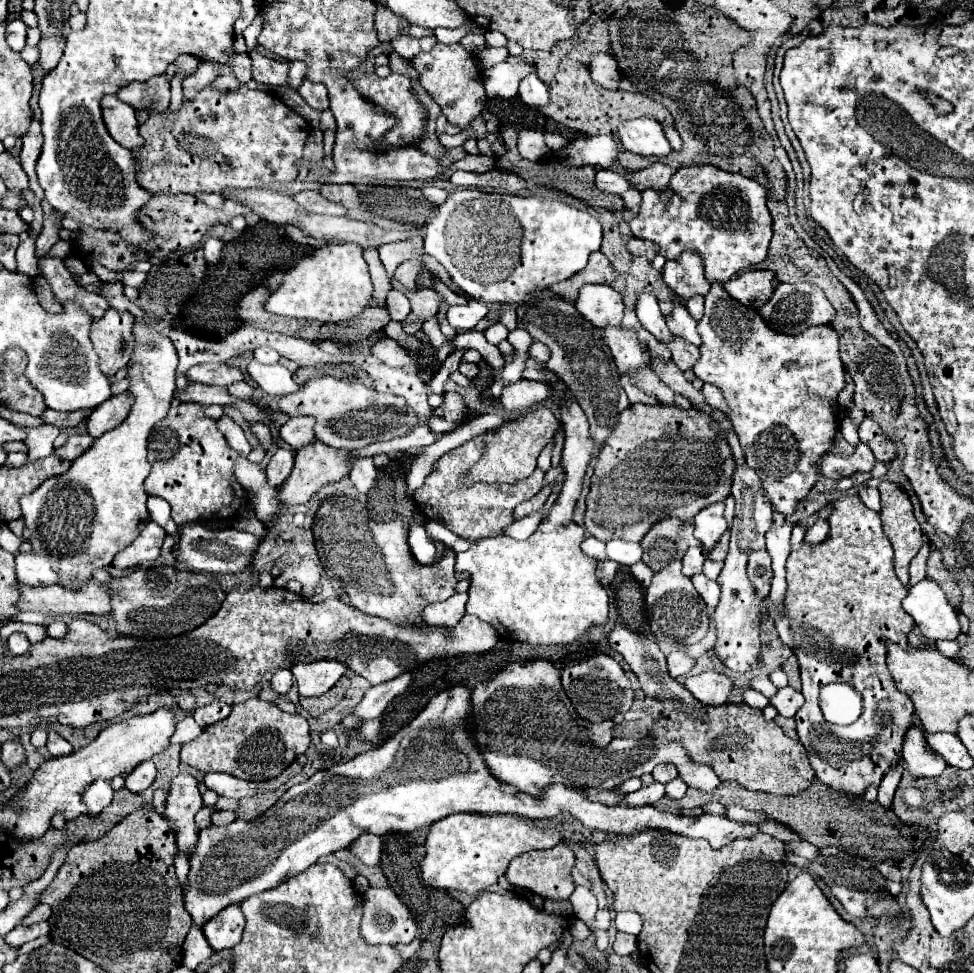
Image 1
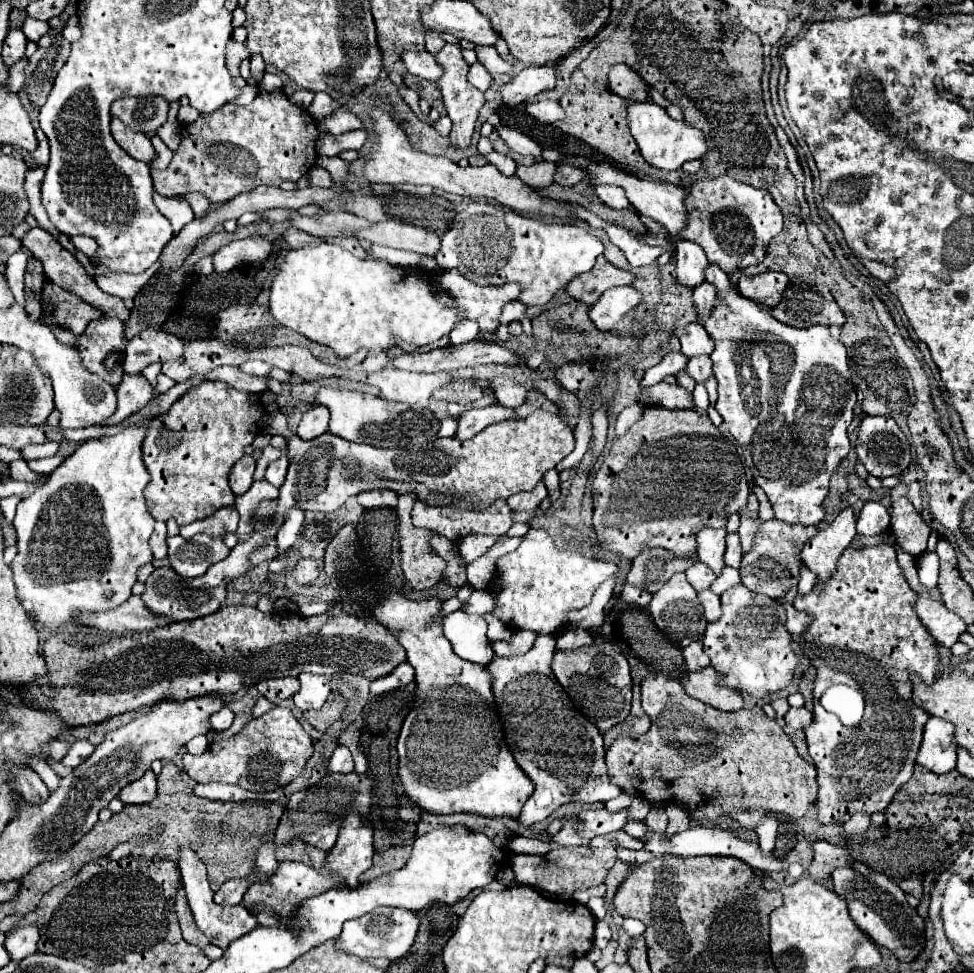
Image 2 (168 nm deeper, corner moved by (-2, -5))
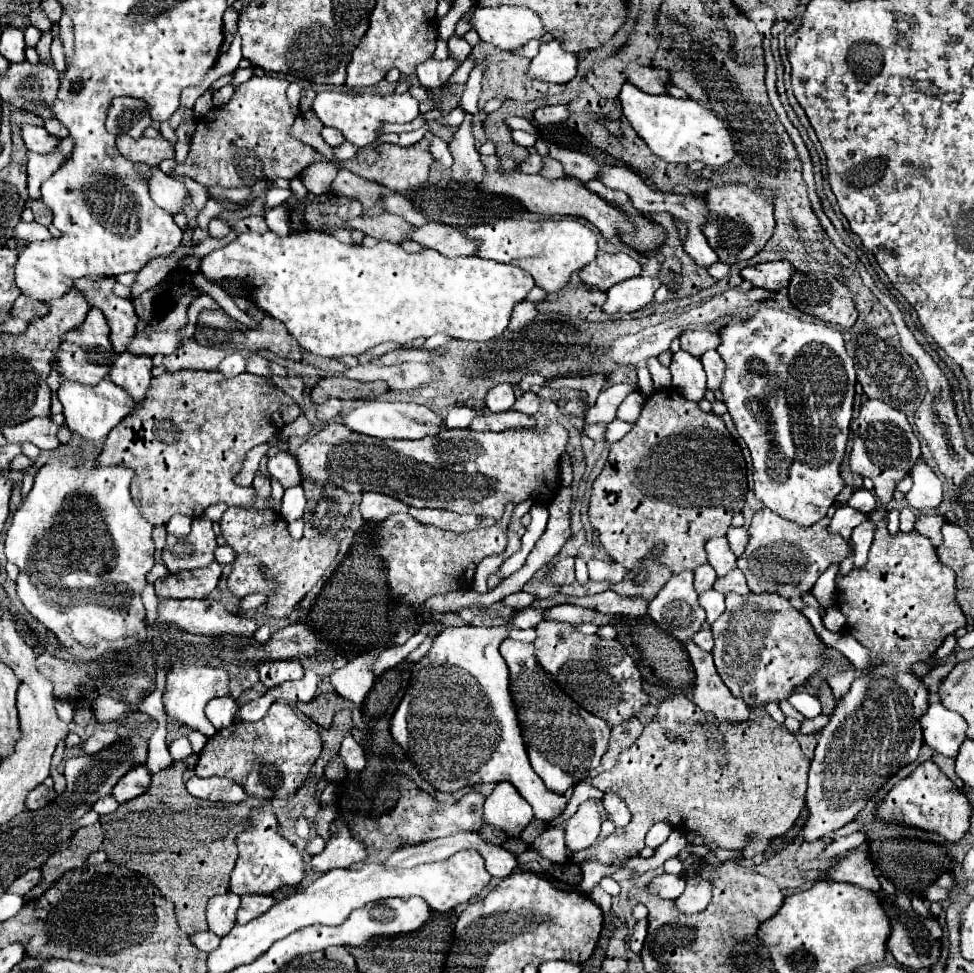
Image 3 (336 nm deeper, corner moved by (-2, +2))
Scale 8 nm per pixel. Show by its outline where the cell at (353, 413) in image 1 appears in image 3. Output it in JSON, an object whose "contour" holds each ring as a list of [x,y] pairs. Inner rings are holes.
{"contour":[[[380,400],[360,402],[342,418],[342,422],[350,430],[360,434],[368,434],[374,438],[402,438],[402,440],[418,440],[430,434],[438,434],[442,428],[442,420],[428,406],[406,402],[380,402]]]}

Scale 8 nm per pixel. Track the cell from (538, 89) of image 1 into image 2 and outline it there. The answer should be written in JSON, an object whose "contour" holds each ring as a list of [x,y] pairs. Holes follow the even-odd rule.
{"contour":[[[538,101],[538,103],[528,103],[526,111],[536,117],[540,123],[554,123],[554,121],[562,121],[566,115],[564,115],[564,109],[560,107],[558,101]]]}

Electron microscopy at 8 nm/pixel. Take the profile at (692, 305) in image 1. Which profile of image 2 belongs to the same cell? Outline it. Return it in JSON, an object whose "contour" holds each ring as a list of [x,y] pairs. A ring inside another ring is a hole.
{"contour":[[[702,283],[694,289],[694,303],[698,307],[698,311],[710,311],[714,307],[716,301],[716,289],[710,283]]]}

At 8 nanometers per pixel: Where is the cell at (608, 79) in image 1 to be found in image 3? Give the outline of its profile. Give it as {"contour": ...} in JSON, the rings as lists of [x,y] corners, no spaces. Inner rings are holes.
{"contour":[[[636,62],[626,64],[624,76],[626,76],[626,82],[634,84],[638,90],[642,90],[646,94],[664,94],[666,92],[664,86],[670,82],[668,70],[660,70],[660,68],[652,68],[652,66],[640,66]]]}

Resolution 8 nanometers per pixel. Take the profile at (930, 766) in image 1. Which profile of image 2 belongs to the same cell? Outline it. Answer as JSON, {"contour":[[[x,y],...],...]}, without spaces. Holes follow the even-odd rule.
{"contour":[[[930,717],[924,725],[924,739],[918,753],[918,765],[924,765],[934,773],[948,773],[956,767],[956,749],[958,749],[958,741],[954,737],[954,725],[940,717]]]}

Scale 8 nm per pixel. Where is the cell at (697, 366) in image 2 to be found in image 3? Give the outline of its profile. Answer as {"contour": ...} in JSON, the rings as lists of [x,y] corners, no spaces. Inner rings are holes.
{"contour":[[[708,350],[700,356],[704,372],[708,376],[708,388],[710,390],[718,390],[720,382],[722,382],[722,374],[724,374],[724,362],[720,358],[720,354],[716,350]]]}

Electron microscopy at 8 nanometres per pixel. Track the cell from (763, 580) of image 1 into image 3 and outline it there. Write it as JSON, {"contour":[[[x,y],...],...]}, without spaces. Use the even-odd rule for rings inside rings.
{"contour":[[[768,508],[758,510],[748,528],[748,546],[736,562],[746,576],[750,590],[774,592],[784,598],[810,592],[810,586],[814,586],[814,582],[830,566],[830,562],[842,562],[850,552],[846,540],[826,534],[828,522],[828,518],[822,518],[812,526],[798,526],[796,522],[786,520]]]}

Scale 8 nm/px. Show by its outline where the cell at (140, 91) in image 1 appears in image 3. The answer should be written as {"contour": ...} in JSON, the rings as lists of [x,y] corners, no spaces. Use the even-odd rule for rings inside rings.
{"contour":[[[120,96],[112,100],[108,118],[106,118],[106,128],[118,136],[118,134],[128,134],[132,138],[138,138],[144,134],[144,130],[152,124],[148,104],[142,102],[140,98],[130,98],[130,96]]]}

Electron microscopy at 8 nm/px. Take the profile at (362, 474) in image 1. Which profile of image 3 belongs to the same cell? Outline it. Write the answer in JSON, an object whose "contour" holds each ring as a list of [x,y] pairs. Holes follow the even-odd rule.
{"contour":[[[364,492],[362,494],[362,502],[360,502],[360,512],[362,512],[364,520],[382,522],[390,514],[408,512],[408,506],[404,502],[400,502],[398,498],[392,498],[392,496],[386,496],[386,494]]]}

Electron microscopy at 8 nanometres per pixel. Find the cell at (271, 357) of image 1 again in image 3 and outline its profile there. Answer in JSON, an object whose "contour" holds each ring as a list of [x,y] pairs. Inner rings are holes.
{"contour":[[[238,352],[226,356],[222,360],[222,364],[218,366],[218,372],[222,372],[228,378],[232,378],[232,376],[236,376],[240,372],[246,372],[246,358],[242,354],[238,354]]]}

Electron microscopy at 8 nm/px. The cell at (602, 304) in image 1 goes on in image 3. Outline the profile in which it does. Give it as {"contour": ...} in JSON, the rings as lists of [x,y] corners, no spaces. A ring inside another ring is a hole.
{"contour":[[[638,276],[638,278],[628,278],[626,282],[620,282],[618,286],[610,288],[608,300],[604,302],[602,310],[606,314],[616,314],[616,312],[636,312],[644,308],[646,304],[652,302],[654,292],[660,288],[658,278],[648,278],[648,276]]]}

